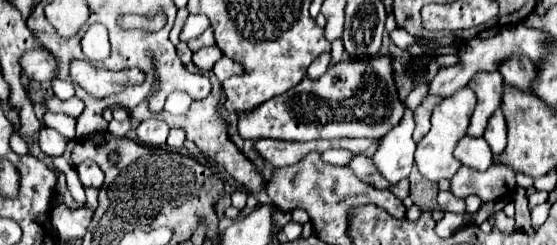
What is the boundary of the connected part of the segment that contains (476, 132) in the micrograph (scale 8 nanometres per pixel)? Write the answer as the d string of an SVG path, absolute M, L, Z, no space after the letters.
M478 72L470 80L470 88L478 96L478 106L472 114L470 126L468 126L468 136L482 136L488 118L492 112L500 106L502 100L502 80L498 72Z

